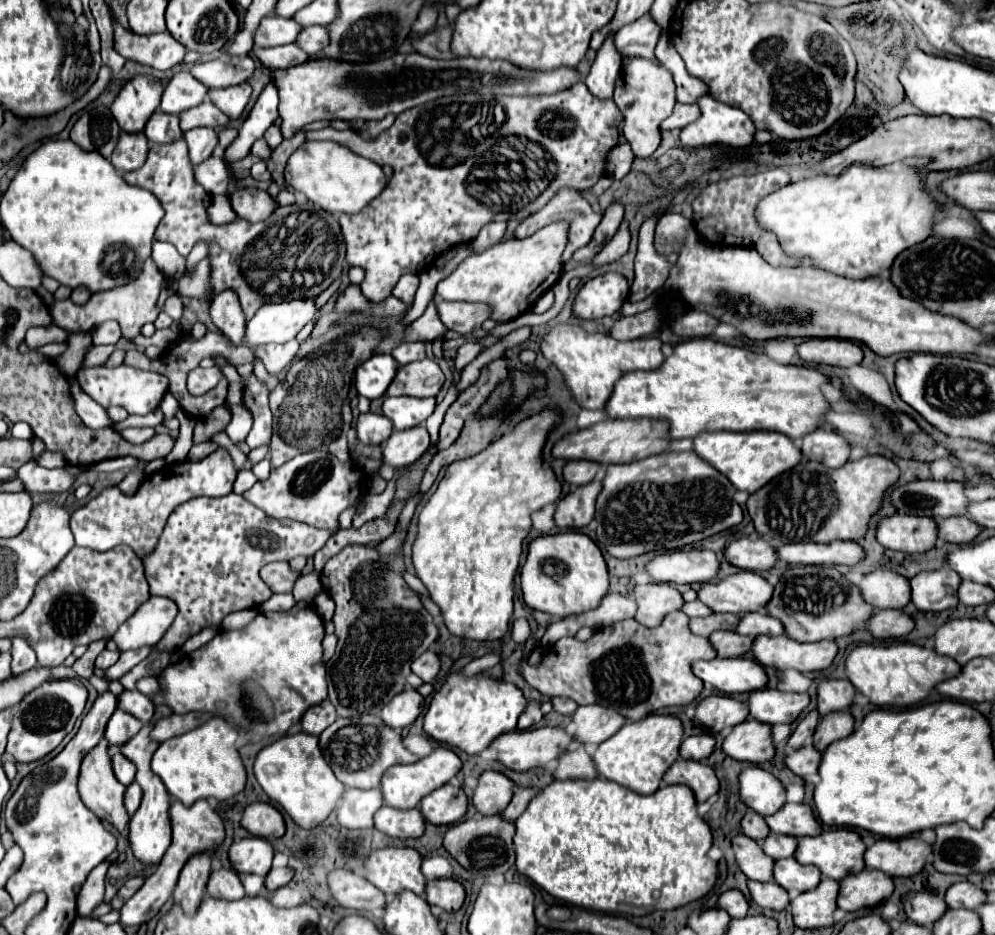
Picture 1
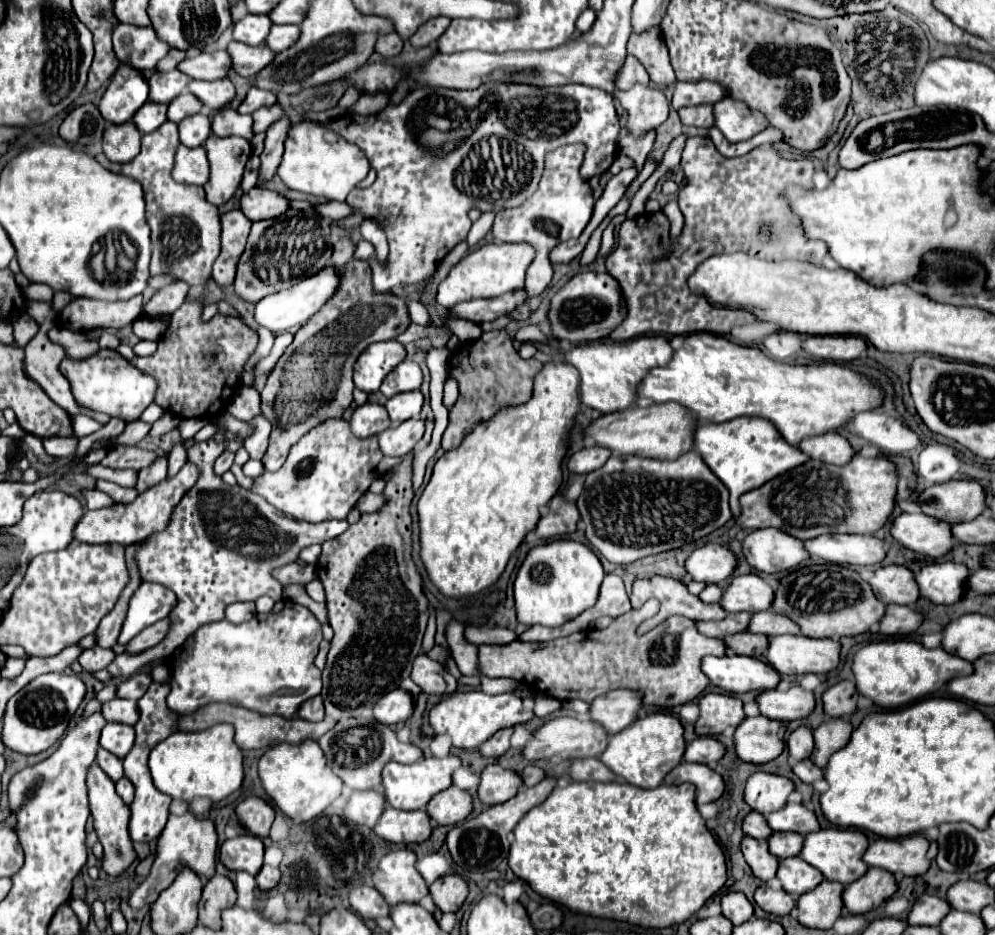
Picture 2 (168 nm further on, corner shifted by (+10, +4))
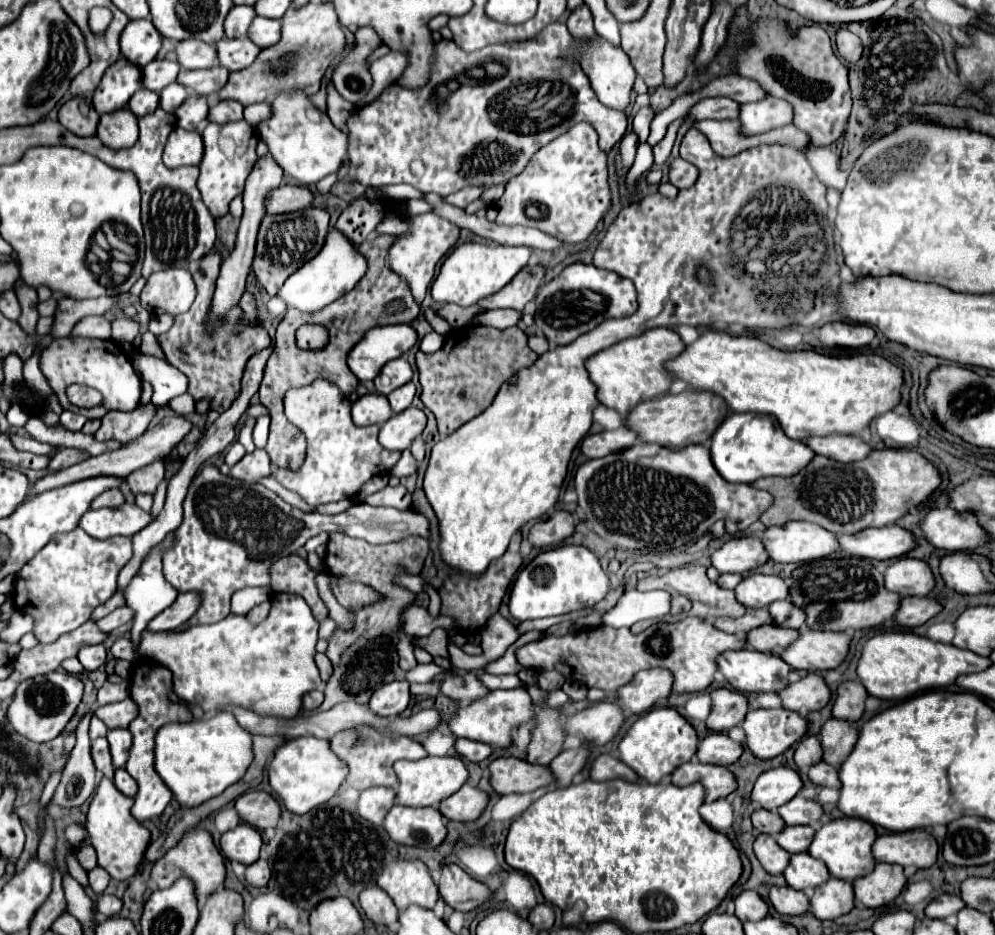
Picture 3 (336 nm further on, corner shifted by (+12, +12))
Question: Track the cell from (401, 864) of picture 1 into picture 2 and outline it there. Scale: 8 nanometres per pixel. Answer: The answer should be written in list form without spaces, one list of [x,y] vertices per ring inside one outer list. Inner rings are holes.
[[[392,851],[382,857],[372,881],[390,907],[398,903],[420,903],[428,895],[428,885],[416,871],[416,855],[412,851]]]

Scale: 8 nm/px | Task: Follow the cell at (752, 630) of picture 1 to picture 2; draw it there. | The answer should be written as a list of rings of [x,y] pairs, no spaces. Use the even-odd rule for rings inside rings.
[[[768,609],[768,611],[758,611],[758,613],[752,615],[748,631],[750,633],[762,633],[762,635],[768,635],[768,637],[776,637],[776,635],[784,635],[784,633],[798,635],[800,627],[792,619],[788,619],[780,613],[772,613]]]

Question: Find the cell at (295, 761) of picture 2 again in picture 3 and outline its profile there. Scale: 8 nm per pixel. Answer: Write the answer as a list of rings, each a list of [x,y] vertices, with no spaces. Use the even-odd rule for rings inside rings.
[[[296,737],[284,741],[276,751],[272,761],[266,765],[270,787],[278,793],[278,797],[284,801],[286,809],[302,815],[310,809],[326,803],[342,785],[342,781],[348,775],[348,767],[344,761],[340,761],[332,751],[330,743],[326,739],[318,737]]]

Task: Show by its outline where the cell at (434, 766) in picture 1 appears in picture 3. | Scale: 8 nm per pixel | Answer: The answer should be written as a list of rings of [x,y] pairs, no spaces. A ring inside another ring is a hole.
[[[458,755],[454,757],[424,757],[420,761],[396,761],[394,771],[398,775],[396,803],[408,807],[436,807],[444,797],[456,793],[468,779],[468,771]]]

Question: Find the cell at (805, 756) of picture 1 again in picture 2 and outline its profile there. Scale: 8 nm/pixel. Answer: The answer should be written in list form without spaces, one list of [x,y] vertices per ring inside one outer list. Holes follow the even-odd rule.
[[[810,759],[796,763],[792,769],[794,769],[794,773],[796,773],[804,783],[814,783],[814,781],[818,781],[818,779],[824,777],[824,771],[822,771],[820,767],[816,767]]]

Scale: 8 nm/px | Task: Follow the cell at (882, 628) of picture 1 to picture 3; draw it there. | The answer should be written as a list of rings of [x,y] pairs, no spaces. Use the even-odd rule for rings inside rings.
[[[904,597],[900,601],[900,609],[896,611],[894,619],[902,627],[918,627],[932,619],[942,607],[934,599],[926,597]]]

